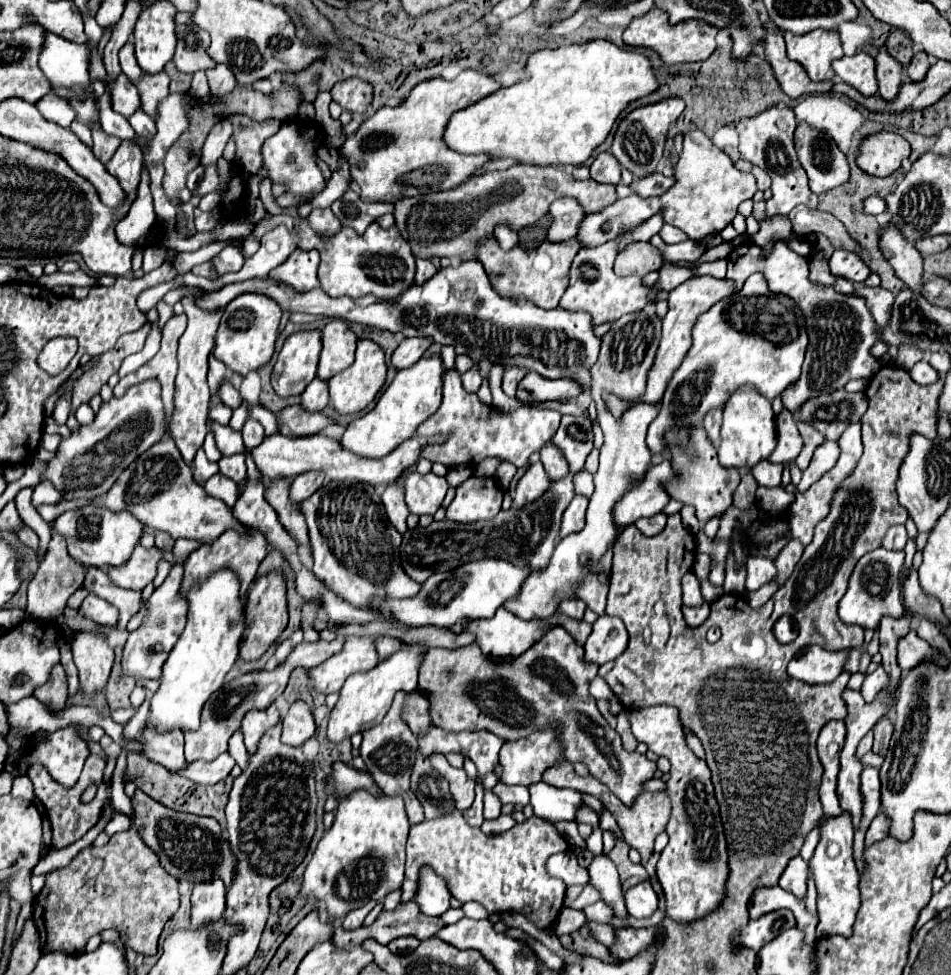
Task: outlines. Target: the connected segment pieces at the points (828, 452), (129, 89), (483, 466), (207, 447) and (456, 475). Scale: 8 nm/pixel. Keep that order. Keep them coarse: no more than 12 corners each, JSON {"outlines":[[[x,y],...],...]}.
{"outlines":[[[826,439],[818,445],[798,491],[806,491],[836,463],[840,449]],[[126,75],[112,87],[112,107],[126,119],[140,109],[136,87]],[[486,458],[474,467],[477,477],[492,477],[501,460]],[[208,431],[203,450],[209,461],[218,462],[222,454],[216,447],[214,435]],[[468,465],[452,467],[446,473],[448,485],[460,485],[460,481],[472,475],[473,467]]]}

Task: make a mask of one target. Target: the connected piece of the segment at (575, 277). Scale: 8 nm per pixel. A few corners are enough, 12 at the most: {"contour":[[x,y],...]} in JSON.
{"contour":[[614,237],[582,247],[562,309],[586,311],[596,325],[644,309],[640,277],[614,273]]}

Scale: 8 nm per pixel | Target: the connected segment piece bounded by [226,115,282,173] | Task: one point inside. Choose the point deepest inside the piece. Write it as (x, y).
(248, 135)

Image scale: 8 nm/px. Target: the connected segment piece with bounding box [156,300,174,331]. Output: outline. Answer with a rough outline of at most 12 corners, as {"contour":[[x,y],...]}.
{"contour":[[163,300],[158,302],[158,326],[162,331],[166,322],[173,316],[172,306]]}

